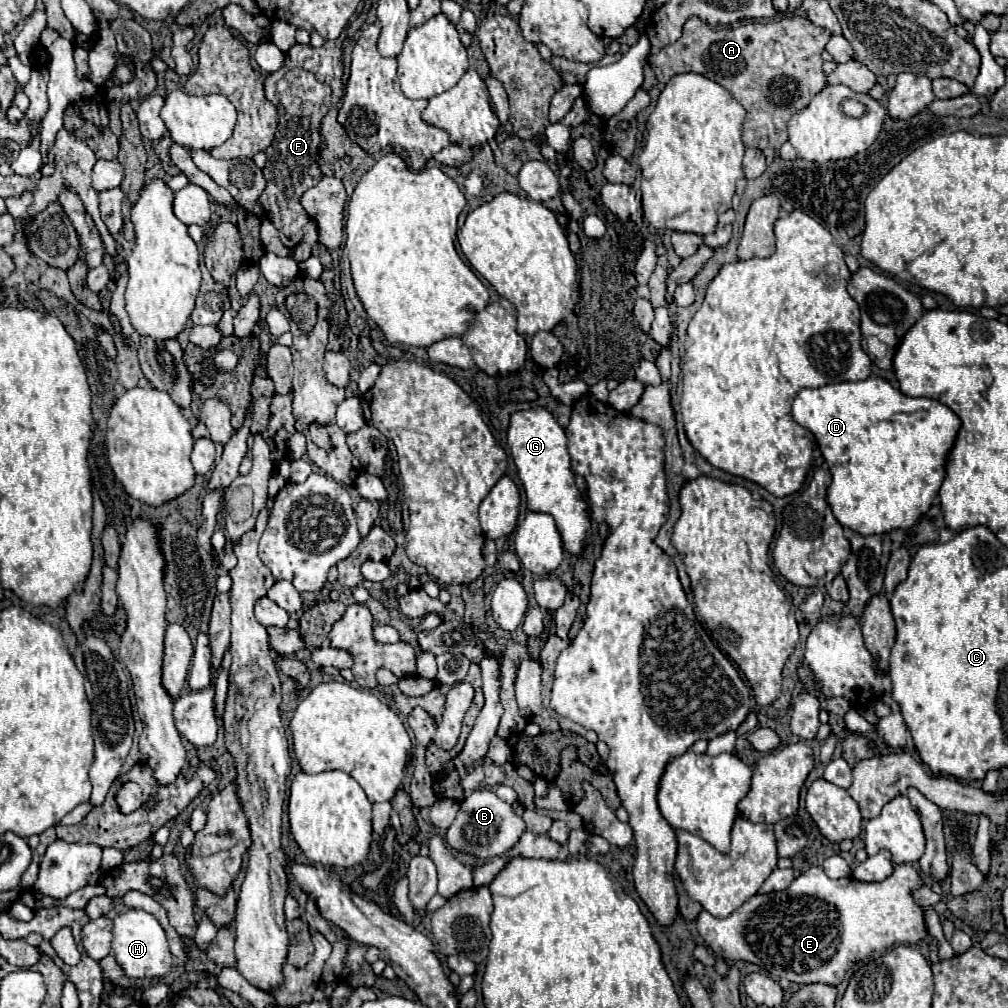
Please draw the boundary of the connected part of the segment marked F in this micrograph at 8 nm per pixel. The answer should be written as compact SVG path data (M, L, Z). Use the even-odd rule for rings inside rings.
M335 39L335 41L327 41L321 49L313 49L311 45L291 47L285 55L283 67L265 79L265 95L279 111L279 127L277 127L277 133L275 133L271 147L265 151L267 165L263 167L263 173L267 179L267 189L259 197L259 203L263 205L267 219L271 219L275 223L279 237L281 237L281 243L289 249L295 249L295 245L303 239L303 225L309 221L309 215L299 205L299 197L303 195L303 191L317 185L321 179L321 169L317 163L319 143L321 143L319 125L321 125L321 119L325 117L327 105L329 105L329 93L331 93L329 81L331 81L331 77L341 79L341 75L343 75L343 49L341 49L341 41Z

